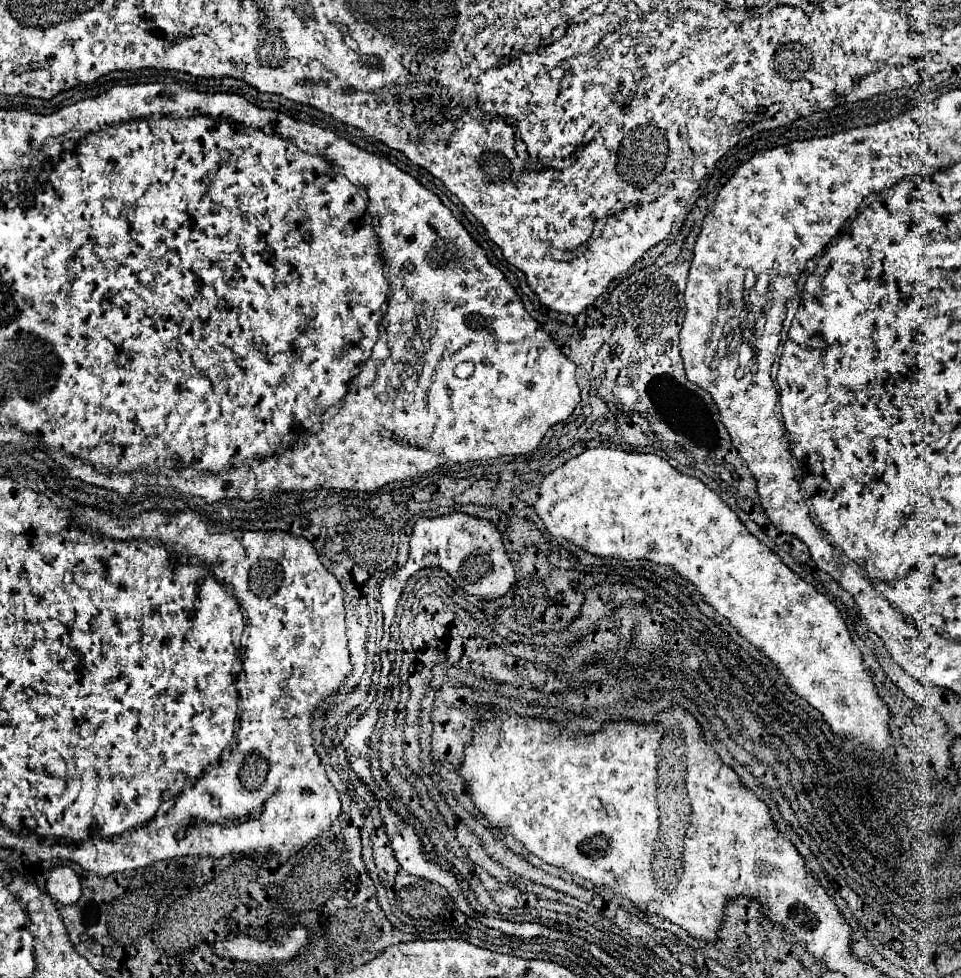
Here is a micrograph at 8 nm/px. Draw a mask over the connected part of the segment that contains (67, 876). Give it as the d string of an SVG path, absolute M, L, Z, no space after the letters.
M55 867L47 879L47 891L61 905L75 905L81 897L81 883L77 873L69 867Z

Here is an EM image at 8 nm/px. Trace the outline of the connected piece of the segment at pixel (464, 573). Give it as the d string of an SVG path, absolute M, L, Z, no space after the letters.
M459 511L441 517L421 517L415 521L411 531L407 563L399 571L387 575L380 586L379 602L384 623L393 619L393 609L403 592L405 581L423 567L443 567L467 595L477 595L481 599L503 597L515 581L513 563L503 547L501 531L495 523Z

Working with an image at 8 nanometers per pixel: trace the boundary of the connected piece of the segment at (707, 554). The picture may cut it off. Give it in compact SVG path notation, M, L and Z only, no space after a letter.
M597 447L597 449L585 449L579 457L567 461L563 467L559 467L557 471L549 473L541 487L539 487L539 501L533 505L537 515L543 519L545 527L549 529L549 535L553 537L563 537L567 541L573 541L575 545L583 547L585 551L593 553L593 555L599 555L599 557L619 557L619 559L649 559L653 563L663 563L671 569L675 569L679 575L683 575L685 579L689 579L705 597L705 601L709 601L715 611L719 615L723 615L725 619L731 621L731 625L735 629L739 629L739 633L749 639L755 647L759 647L767 657L771 657L771 661L779 667L779 671L783 673L783 677L787 679L789 687L801 695L803 699L807 699L809 705L813 705L821 715L823 719L831 725L831 729L837 733L837 735L847 735L847 737L853 737L861 743L867 743L869 747L873 749L887 749L887 745L893 745L891 737L889 737L889 727L887 727L887 721L889 721L889 709L879 701L877 693L875 693L875 687L871 683L871 677L867 675L867 669L863 667L863 659L861 659L861 653L859 649L853 645L851 637L849 637L849 631L847 631L847 625L845 621L839 617L839 611L837 607L821 593L815 591L815 587L807 581L803 581L801 577L797 577L781 559L777 553L773 553L771 549L767 549L757 537L753 537L747 527L739 521L739 517L731 511L731 507L715 493L711 491L705 483L701 483L697 477L691 477L691 475L685 475L685 473L679 473L677 469L673 469L663 457L659 455L643 455L643 453L631 453L631 451L623 451L623 449L605 449L605 447Z

